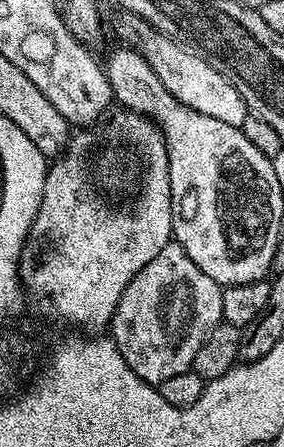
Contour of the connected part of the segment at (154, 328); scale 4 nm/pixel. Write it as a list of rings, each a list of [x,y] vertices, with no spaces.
[[[170,242],[166,248],[159,250],[159,254],[155,254],[155,258],[151,258],[151,262],[147,262],[147,266],[143,266],[143,270],[139,270],[139,274],[131,278],[113,315],[111,338],[117,344],[119,354],[127,362],[127,366],[135,370],[140,380],[154,386],[161,385],[175,374],[190,371],[195,354],[199,346],[203,346],[207,334],[211,334],[215,325],[222,323],[222,291],[222,285],[207,278],[207,274],[203,274],[203,270],[199,270],[199,266],[195,266],[195,262],[187,258],[187,254],[176,242]]]

